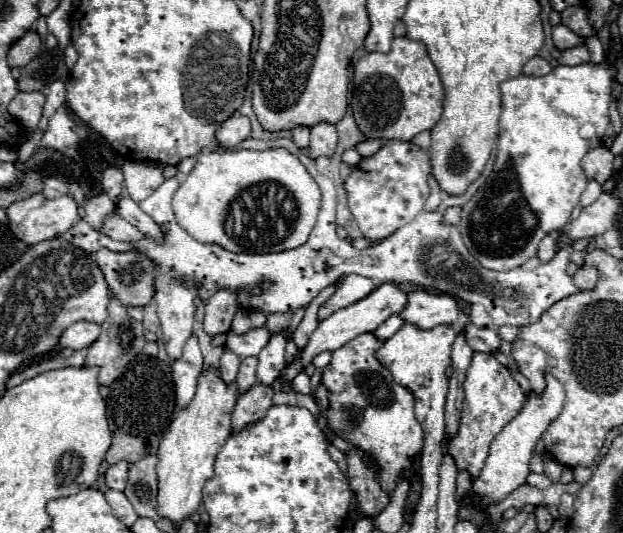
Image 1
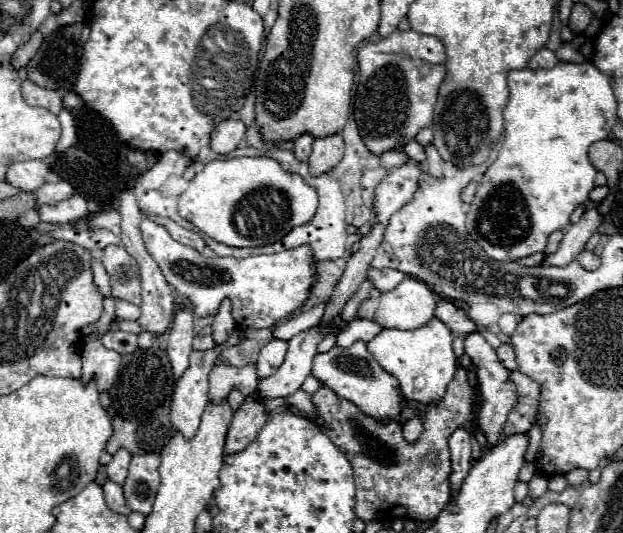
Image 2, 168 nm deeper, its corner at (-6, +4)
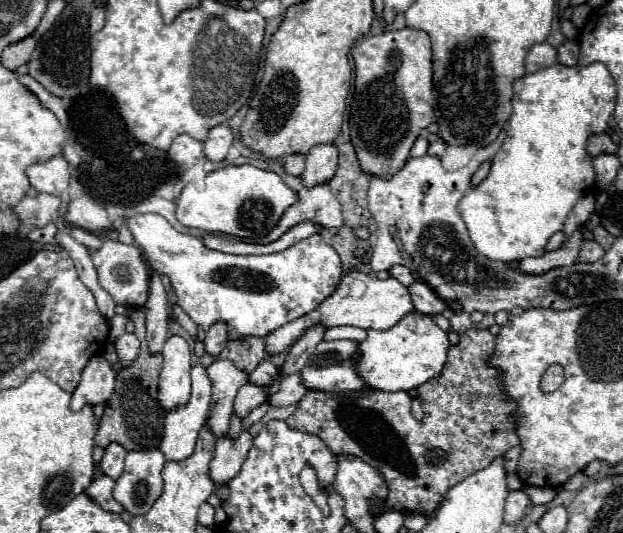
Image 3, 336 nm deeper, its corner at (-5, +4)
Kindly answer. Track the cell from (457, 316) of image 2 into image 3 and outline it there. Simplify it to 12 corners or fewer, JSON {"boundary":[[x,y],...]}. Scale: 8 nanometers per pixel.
{"boundary":[[425,282],[409,286],[415,310],[437,316],[445,302]]}

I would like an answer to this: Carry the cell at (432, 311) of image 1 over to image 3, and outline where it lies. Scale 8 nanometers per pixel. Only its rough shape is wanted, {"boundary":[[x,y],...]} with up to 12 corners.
{"boundary":[[351,272],[317,310],[265,340],[283,352],[307,328],[389,330],[415,312],[395,278]]}

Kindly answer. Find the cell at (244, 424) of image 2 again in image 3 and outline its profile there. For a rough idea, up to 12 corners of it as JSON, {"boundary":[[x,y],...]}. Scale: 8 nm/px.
{"boundary":[[253,436],[217,438],[209,474],[225,484],[239,474]]}

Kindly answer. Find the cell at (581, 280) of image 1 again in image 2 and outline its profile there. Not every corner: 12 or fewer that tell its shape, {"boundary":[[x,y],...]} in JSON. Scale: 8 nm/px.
{"boundary":[[594,252],[578,254],[578,262],[586,270],[596,270],[600,258]]}

